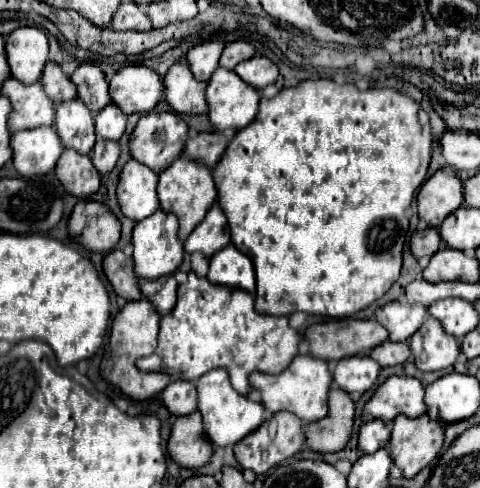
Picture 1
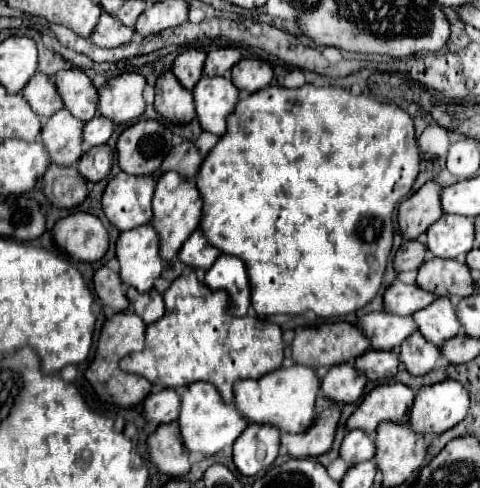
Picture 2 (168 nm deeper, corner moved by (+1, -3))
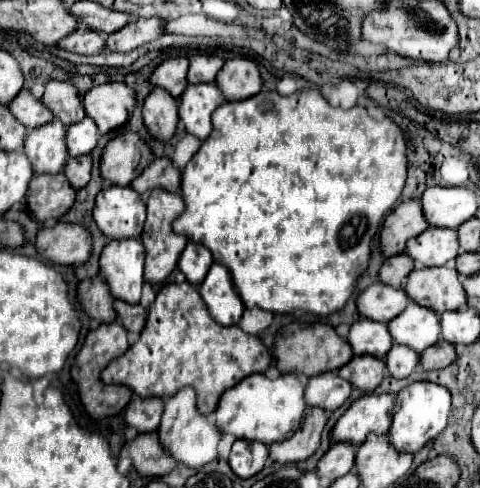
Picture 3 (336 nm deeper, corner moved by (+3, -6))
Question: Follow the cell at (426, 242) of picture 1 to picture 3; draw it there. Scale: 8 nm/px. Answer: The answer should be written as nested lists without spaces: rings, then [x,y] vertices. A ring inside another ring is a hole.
[[[405,254],[401,256],[393,256],[393,258],[387,258],[379,270],[379,280],[387,286],[393,286],[393,288],[401,288],[405,278],[409,276],[409,272],[413,270],[413,262],[409,262],[411,258],[407,258]]]

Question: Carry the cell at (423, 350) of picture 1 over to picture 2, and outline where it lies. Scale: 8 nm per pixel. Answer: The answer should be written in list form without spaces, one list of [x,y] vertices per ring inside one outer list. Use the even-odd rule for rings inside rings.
[[[415,331],[411,335],[411,339],[403,341],[399,357],[411,375],[425,375],[431,369],[435,369],[439,357],[441,357],[441,349],[437,345],[429,343],[427,339],[423,339],[423,335],[419,335],[419,331]]]

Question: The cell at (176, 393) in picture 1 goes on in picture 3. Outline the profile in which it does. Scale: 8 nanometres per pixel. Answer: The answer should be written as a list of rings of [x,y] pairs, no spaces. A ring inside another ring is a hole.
[[[135,396],[125,408],[125,424],[133,426],[137,432],[155,432],[163,414],[161,398],[139,398]]]

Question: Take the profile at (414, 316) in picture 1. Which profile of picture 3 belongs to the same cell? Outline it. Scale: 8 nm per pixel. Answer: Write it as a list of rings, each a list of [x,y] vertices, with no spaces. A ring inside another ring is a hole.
[[[361,318],[351,326],[347,342],[353,346],[355,354],[373,354],[375,358],[385,358],[393,346],[387,324],[367,318]]]

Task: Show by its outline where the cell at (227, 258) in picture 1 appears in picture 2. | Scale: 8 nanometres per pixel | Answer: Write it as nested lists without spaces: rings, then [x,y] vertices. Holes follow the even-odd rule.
[[[223,253],[207,271],[205,285],[213,291],[227,291],[233,303],[233,313],[247,315],[247,309],[251,305],[251,289],[247,279],[247,267],[239,257]]]

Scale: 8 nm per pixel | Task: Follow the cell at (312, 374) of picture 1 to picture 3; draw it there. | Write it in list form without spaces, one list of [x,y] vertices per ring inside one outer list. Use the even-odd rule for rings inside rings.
[[[251,374],[243,378],[237,386],[225,390],[221,394],[221,402],[217,404],[215,426],[223,434],[233,434],[235,438],[259,440],[267,446],[279,440],[289,438],[297,428],[299,420],[305,412],[307,404],[303,400],[303,382],[295,374],[281,374],[275,380],[265,378],[265,374]]]

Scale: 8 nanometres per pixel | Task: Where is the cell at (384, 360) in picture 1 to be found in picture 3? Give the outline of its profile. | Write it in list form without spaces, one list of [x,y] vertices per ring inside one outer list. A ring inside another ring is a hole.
[[[369,354],[353,356],[345,366],[339,368],[339,376],[363,392],[373,392],[381,384],[383,372],[385,362]]]

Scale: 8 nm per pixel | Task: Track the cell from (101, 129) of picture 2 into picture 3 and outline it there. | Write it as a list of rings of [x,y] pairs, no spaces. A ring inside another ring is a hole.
[[[85,118],[69,126],[69,132],[65,134],[65,146],[71,156],[81,156],[89,154],[97,146],[97,138],[99,138],[97,126],[93,124],[91,118]]]

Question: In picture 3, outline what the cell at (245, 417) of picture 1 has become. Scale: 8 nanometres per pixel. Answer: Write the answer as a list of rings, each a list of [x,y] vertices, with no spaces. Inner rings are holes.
[[[183,388],[175,396],[165,400],[165,410],[163,410],[163,418],[157,428],[157,434],[159,434],[159,442],[163,450],[177,462],[185,464],[187,468],[199,470],[201,466],[217,458],[217,444],[221,440],[221,432],[213,424],[213,420],[197,412],[193,388]]]

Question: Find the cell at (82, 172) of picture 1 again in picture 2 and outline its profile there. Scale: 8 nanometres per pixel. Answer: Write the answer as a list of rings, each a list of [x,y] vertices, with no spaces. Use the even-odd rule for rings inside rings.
[[[51,163],[45,179],[45,195],[47,199],[61,209],[73,209],[85,201],[89,195],[89,181],[79,175],[77,167],[59,167]]]

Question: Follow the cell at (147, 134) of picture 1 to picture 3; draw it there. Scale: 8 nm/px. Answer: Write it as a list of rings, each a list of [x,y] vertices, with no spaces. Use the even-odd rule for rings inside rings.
[[[123,132],[103,148],[99,162],[101,178],[117,186],[129,186],[151,158],[149,146],[137,132]]]

